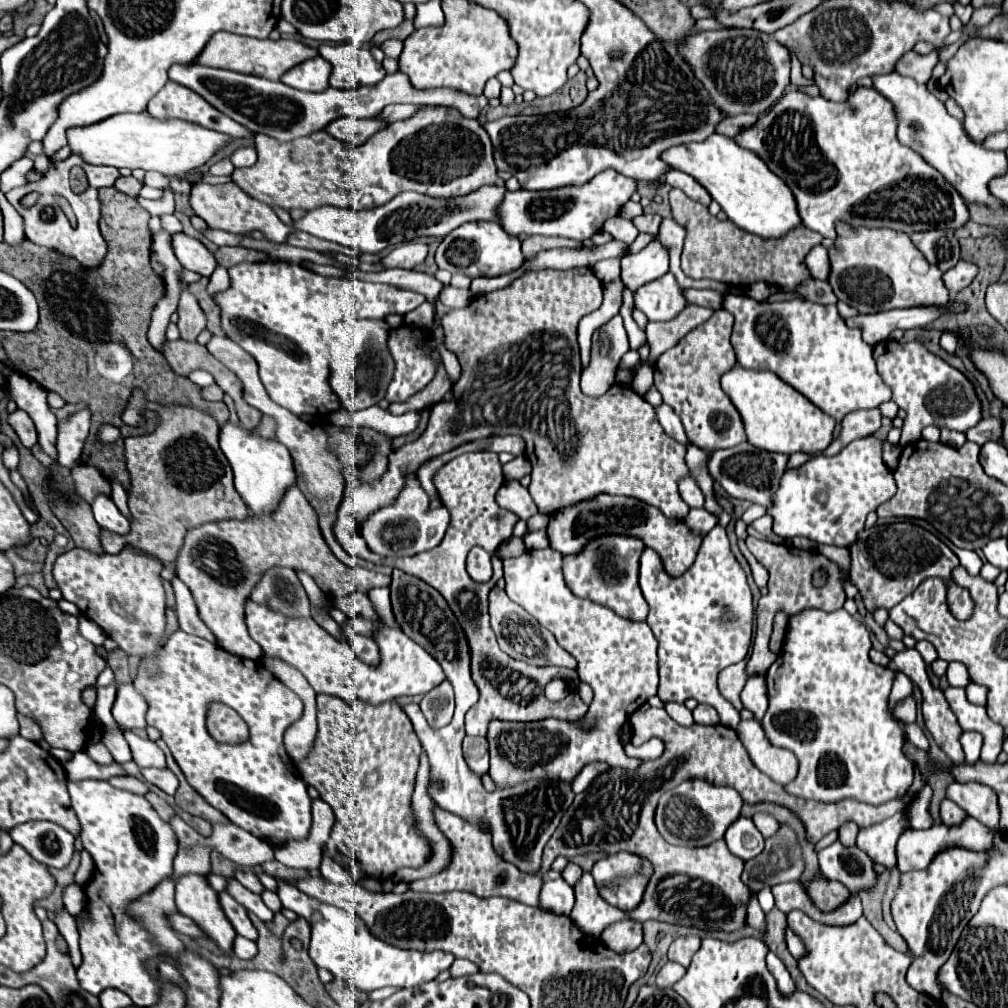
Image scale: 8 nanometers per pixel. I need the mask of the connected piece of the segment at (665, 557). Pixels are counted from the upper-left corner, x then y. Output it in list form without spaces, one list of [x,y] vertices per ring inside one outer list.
[[[596,495],[592,501],[586,501],[578,507],[566,509],[564,513],[550,517],[546,533],[548,533],[550,549],[564,555],[576,553],[586,545],[590,537],[604,535],[604,533],[628,533],[628,535],[640,537],[646,543],[646,547],[654,549],[662,557],[664,569],[670,575],[682,575],[694,563],[696,551],[702,543],[702,537],[692,535],[682,521],[664,517],[664,513],[658,507],[638,499],[612,497],[612,495]]]

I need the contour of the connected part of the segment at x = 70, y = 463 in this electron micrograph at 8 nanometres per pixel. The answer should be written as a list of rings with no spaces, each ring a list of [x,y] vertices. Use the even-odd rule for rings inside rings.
[[[82,409],[82,411],[74,413],[72,417],[68,417],[66,421],[58,423],[56,447],[58,447],[58,461],[64,467],[74,469],[78,465],[88,429],[90,429],[90,411],[88,409]]]

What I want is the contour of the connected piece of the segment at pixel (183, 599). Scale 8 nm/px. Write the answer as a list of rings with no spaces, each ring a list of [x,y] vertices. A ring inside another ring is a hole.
[[[178,577],[172,579],[172,587],[176,593],[176,613],[178,613],[180,629],[204,639],[214,639],[214,633],[210,633],[210,629],[198,617],[198,607],[194,607],[194,597],[190,589],[186,589],[186,585]]]

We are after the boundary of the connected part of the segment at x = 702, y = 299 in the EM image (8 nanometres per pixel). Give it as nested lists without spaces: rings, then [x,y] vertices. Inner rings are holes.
[[[684,289],[684,297],[688,303],[694,305],[706,305],[714,309],[722,307],[722,295],[712,289]]]

